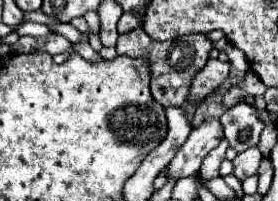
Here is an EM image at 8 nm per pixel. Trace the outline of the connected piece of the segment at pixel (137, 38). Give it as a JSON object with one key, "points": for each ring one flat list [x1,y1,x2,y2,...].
{"points":[[132,29,124,35,120,35,118,45,116,45,118,55,144,59,148,63,152,97,164,107,182,107,184,105,184,101,188,97,190,77,192,77,192,73,196,73,196,69,202,69,206,65,210,49,212,49,212,41,202,33,190,33,182,39,160,43,160,41,152,41,144,33,144,29]]}

